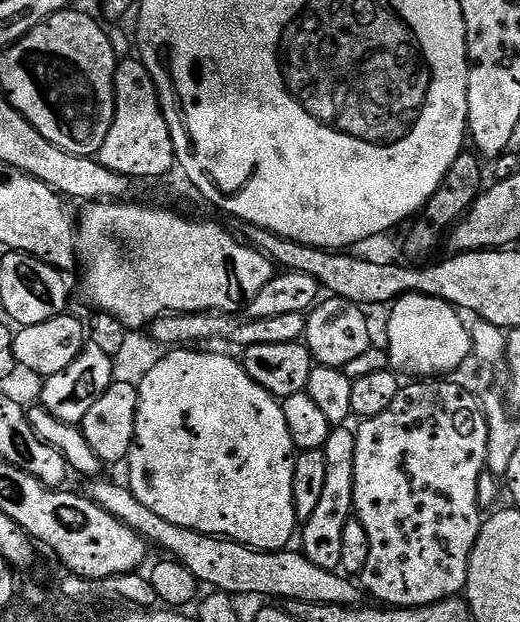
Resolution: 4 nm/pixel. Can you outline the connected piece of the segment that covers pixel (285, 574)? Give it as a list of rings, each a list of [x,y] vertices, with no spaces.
[[[94,479],[89,482],[88,496],[104,511],[116,515],[120,523],[132,527],[151,546],[163,549],[167,558],[180,562],[203,586],[220,593],[229,593],[235,598],[241,597],[283,597],[286,603],[291,601],[307,601],[308,603],[340,603],[341,605],[357,605],[363,600],[364,593],[357,584],[354,585],[349,576],[324,567],[316,567],[312,559],[308,559],[301,551],[267,551],[251,549],[249,545],[241,545],[225,537],[214,537],[211,533],[201,533],[188,527],[180,527],[176,523],[168,523],[168,519],[160,519],[156,511],[151,511],[136,499],[136,495],[125,484],[117,485],[114,481]]]

